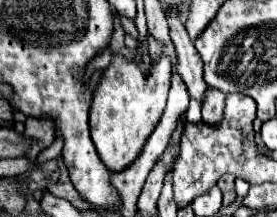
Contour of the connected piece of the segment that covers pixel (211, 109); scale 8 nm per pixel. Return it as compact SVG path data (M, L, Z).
M209 88L209 94L205 94L205 104L203 104L203 122L209 126L221 124L223 106L225 106L225 94Z

